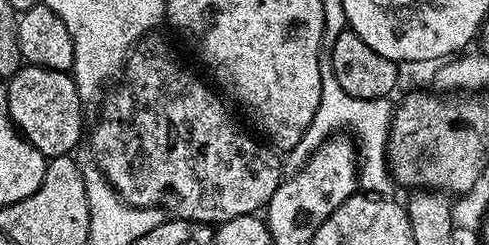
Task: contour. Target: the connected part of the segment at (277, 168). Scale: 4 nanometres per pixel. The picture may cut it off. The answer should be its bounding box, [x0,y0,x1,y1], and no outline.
[88,35,284,227]

